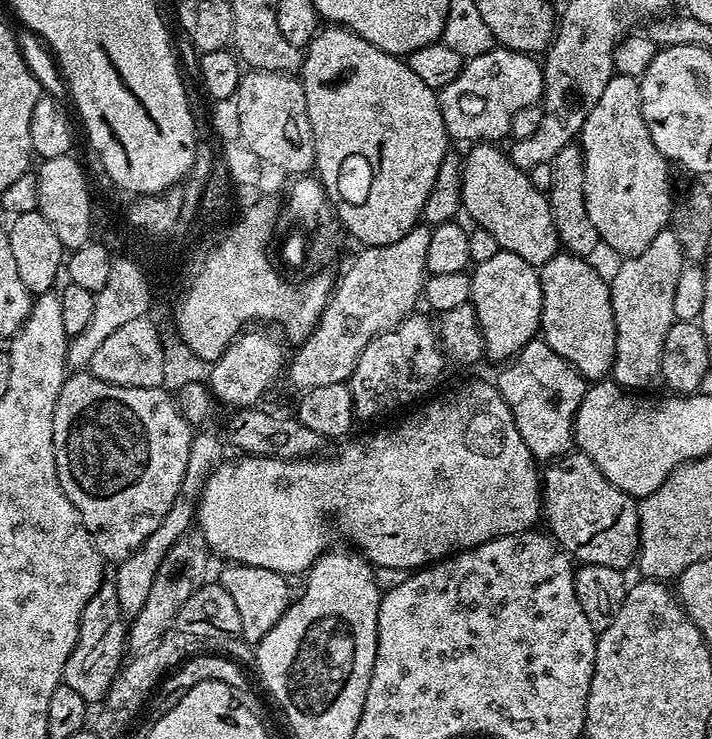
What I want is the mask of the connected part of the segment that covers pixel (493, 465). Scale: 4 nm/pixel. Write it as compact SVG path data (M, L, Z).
M472 380L449 396L439 396L432 398L437 400L429 399L423 405L424 412L416 412L413 416L406 417L396 429L380 428L377 432L368 432L365 436L358 437L357 440L345 439L341 443L345 444L333 456L317 454L303 460L279 460L269 456L240 454L235 457L237 460L225 459L213 468L200 492L194 519L195 527L197 529L200 527L199 539L206 545L209 553L217 552L222 558L221 561L246 566L262 566L262 570L274 570L289 577L307 573L308 569L333 547L332 524L328 521L328 516L336 523L337 530L346 539L353 540L357 544L353 545L360 555L376 568L394 566L419 570L429 562L443 560L445 556L451 556L466 548L476 548L480 544L490 542L496 536L518 534L535 529L536 519L539 521L542 516L542 472L537 461L533 460L526 450L526 442L522 442L522 434L518 434L518 426L514 426L514 418L502 394L496 389L495 383L483 384L480 380Z

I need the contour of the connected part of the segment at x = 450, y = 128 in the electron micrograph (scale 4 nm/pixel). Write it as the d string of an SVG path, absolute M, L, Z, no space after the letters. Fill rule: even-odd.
M493 46L486 54L465 59L464 69L454 82L439 89L438 99L442 110L442 122L453 141L500 142L500 139L512 128L519 112L532 108L544 99L544 69L535 55L515 52L509 48Z

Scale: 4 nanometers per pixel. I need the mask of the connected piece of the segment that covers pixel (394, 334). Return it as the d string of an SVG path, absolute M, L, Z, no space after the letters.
M418 315L406 317L397 328L374 338L362 351L347 382L352 392L357 421L372 420L375 416L396 412L403 404L412 404L420 399L423 401L437 391L436 383L444 372L446 357L433 321L431 324L426 317Z

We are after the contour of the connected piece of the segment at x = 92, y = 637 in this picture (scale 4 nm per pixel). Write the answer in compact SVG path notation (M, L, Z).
M112 582L101 584L100 588L90 598L90 602L86 602L86 606L82 610L82 618L78 626L78 642L74 646L70 658L66 658L62 682L66 686L70 686L70 690L82 694L82 698L90 706L99 705L103 701L125 663L125 620L122 610L118 606L115 583Z

